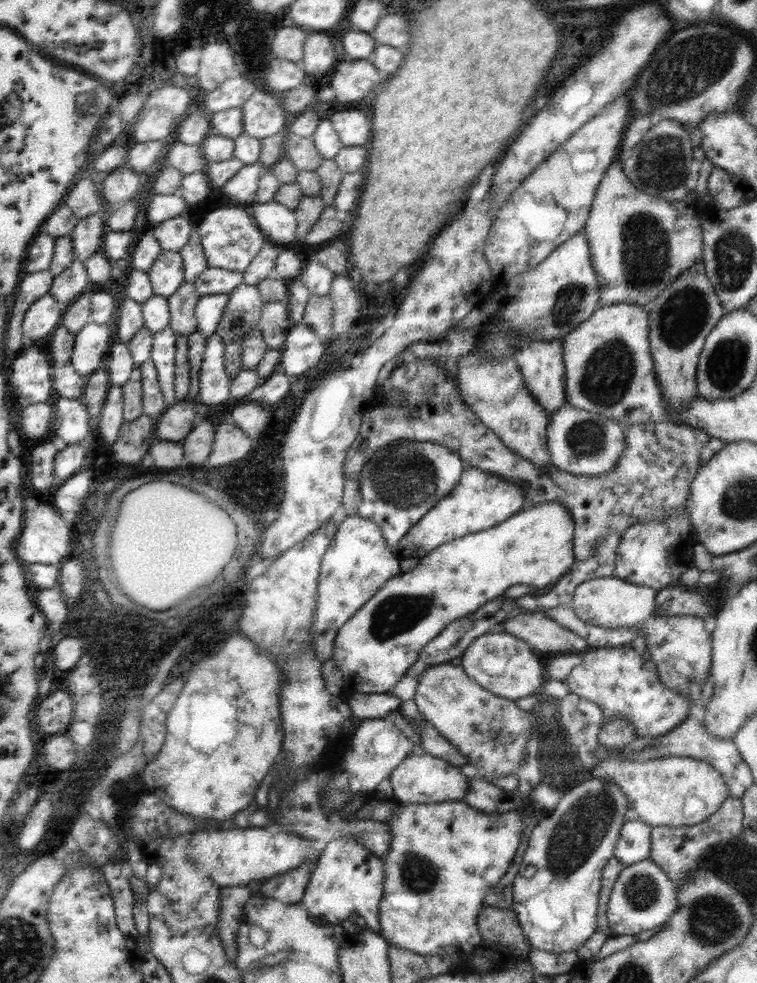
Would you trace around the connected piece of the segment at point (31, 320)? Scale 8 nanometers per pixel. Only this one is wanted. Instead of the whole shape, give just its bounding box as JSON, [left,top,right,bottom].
[23,292,65,342]

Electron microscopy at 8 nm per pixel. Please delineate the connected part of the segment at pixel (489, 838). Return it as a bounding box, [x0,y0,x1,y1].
[379,800,525,957]

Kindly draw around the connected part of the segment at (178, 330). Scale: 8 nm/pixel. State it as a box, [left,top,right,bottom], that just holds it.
[167,281,199,335]

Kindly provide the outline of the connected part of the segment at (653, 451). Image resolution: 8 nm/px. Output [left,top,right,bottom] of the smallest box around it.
[343,356,711,561]

